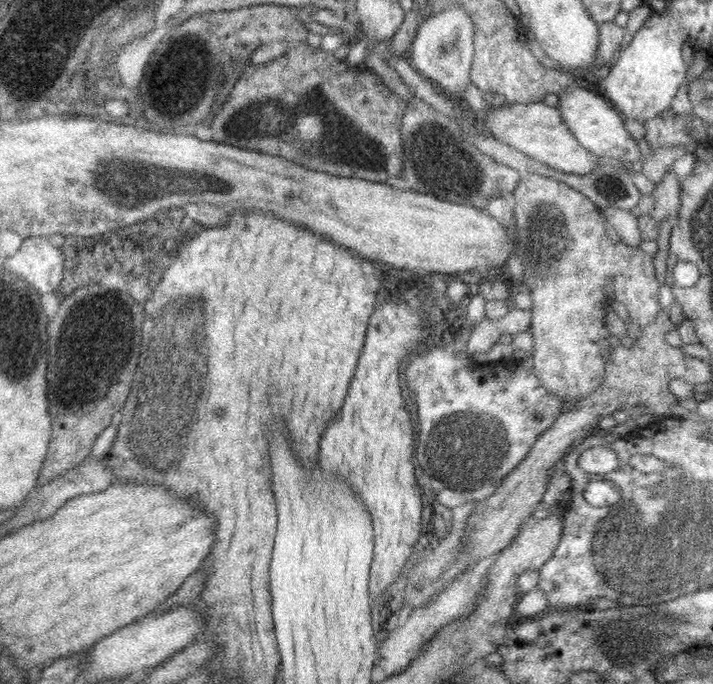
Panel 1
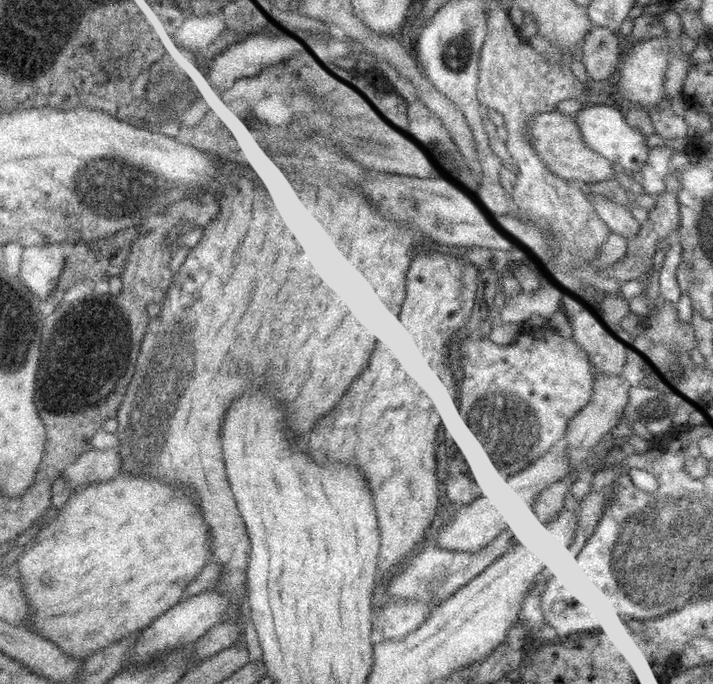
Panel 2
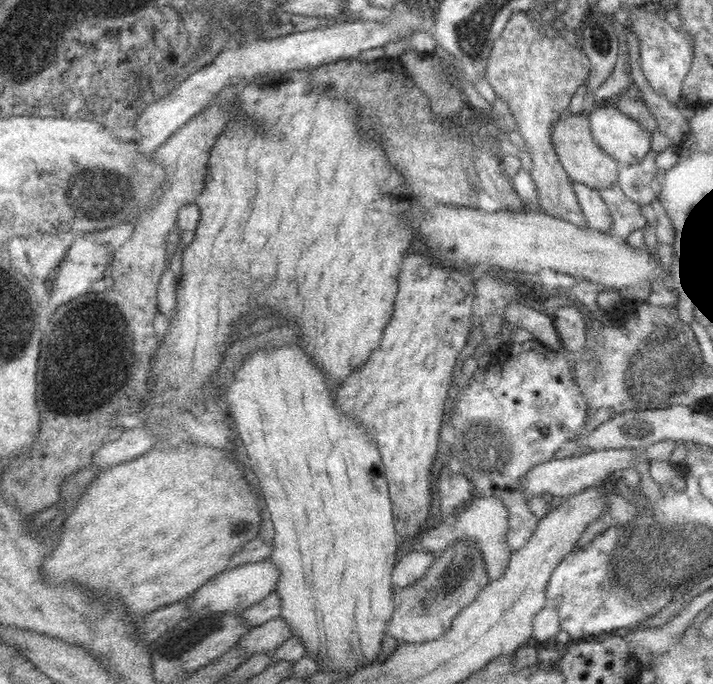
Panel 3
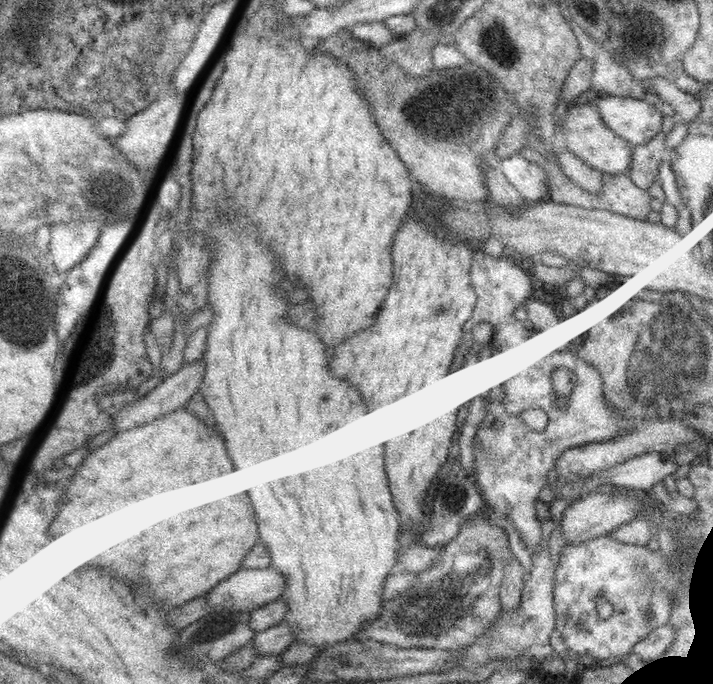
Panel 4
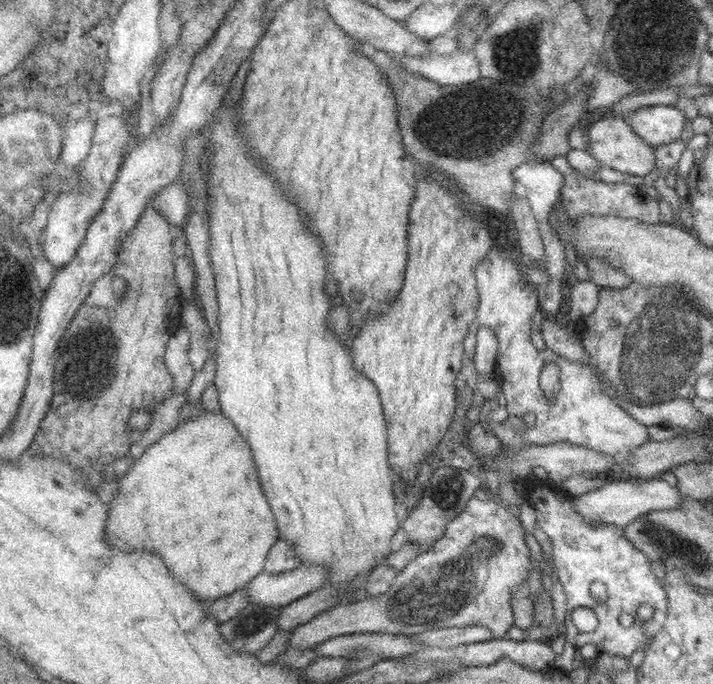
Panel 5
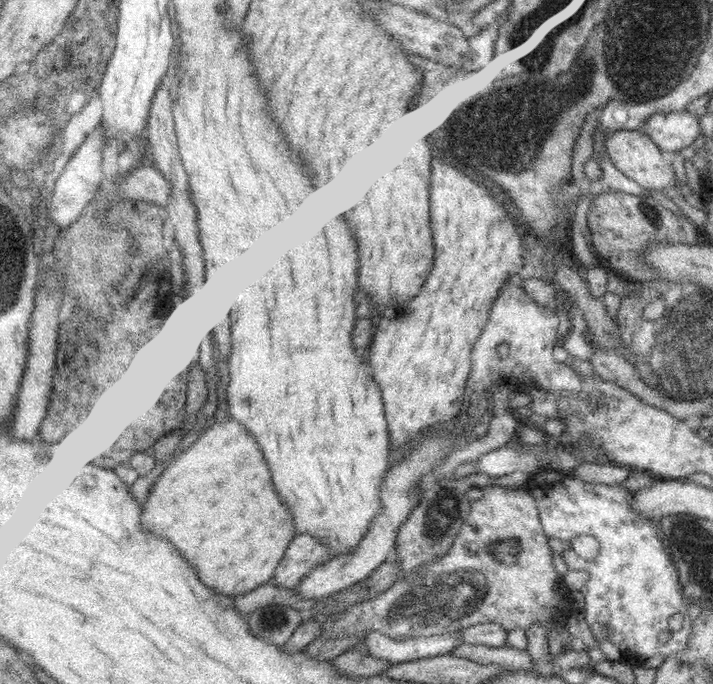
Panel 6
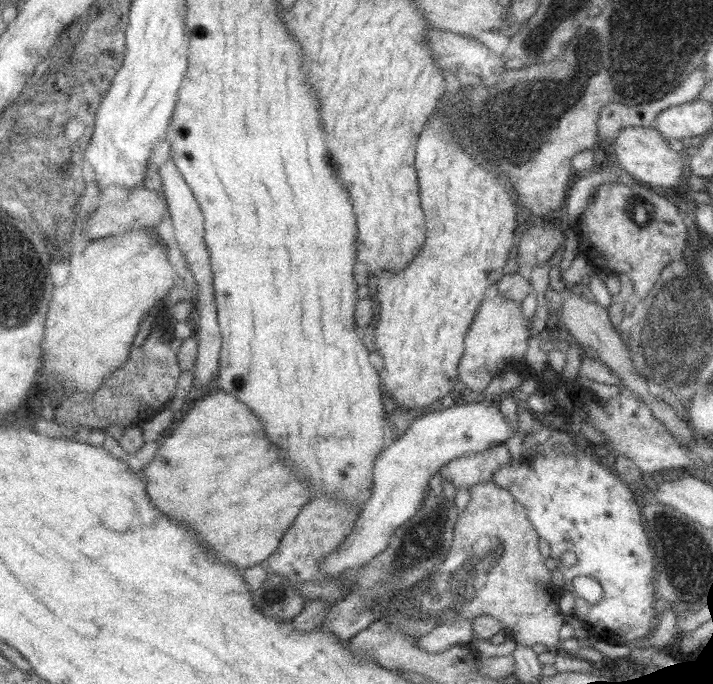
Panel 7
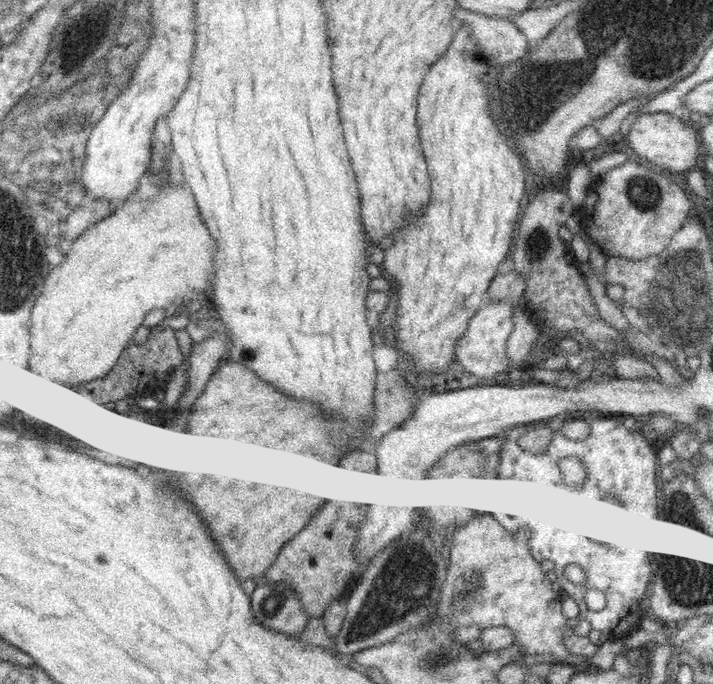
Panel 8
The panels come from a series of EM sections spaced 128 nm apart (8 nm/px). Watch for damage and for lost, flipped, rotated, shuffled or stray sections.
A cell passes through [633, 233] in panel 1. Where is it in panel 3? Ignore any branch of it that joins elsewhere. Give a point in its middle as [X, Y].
[596, 214]

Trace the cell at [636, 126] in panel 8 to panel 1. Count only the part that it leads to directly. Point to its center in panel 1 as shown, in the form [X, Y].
[536, 129]

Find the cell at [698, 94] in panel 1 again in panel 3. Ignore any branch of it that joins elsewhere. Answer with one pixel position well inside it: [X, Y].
[712, 78]

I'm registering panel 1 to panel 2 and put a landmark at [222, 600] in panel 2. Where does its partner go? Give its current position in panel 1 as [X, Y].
[244, 589]

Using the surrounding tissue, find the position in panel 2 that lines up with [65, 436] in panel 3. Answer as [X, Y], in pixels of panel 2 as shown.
[61, 437]

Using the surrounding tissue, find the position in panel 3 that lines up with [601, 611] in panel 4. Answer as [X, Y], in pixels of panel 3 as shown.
[599, 594]

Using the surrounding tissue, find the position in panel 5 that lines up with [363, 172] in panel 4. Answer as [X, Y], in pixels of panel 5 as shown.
[373, 181]

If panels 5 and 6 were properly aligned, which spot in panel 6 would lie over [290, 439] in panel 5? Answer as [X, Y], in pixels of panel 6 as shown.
[294, 452]

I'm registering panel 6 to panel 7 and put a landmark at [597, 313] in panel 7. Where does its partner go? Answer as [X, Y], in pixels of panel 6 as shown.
[615, 323]

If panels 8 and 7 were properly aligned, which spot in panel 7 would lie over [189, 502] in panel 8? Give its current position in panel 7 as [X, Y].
[193, 492]

